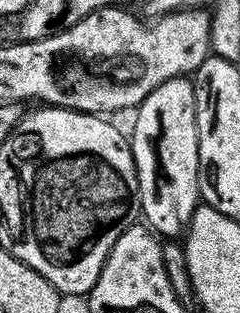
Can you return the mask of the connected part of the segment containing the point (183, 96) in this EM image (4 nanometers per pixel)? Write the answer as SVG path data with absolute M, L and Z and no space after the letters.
M170 76L136 107L131 145L139 180L141 213L150 230L162 239L180 239L197 211L199 192L199 136L194 83L185 76Z

